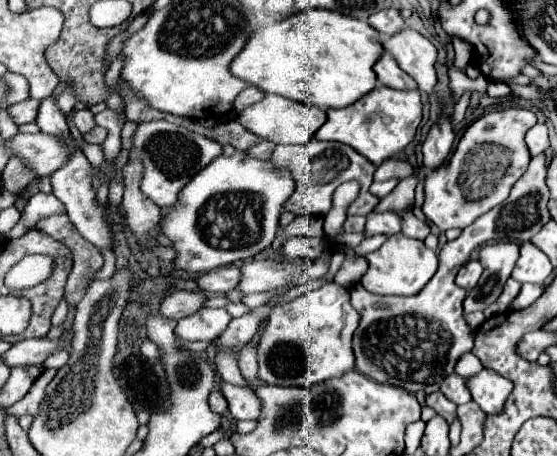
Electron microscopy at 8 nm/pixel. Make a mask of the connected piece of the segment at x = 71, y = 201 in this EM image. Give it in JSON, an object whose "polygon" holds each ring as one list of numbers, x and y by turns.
{"polygon":[[74,149,74,153,70,153,70,161,66,165,62,165,62,169,56,169,54,175,50,175,52,193,66,205,66,211,68,211,72,225,78,229,78,233,84,239,88,239,96,247,108,247,110,249,114,235,112,235,112,229,108,225,106,211,100,205,96,205,96,191,90,185,90,177,92,177,92,165,88,163,82,149]]}

